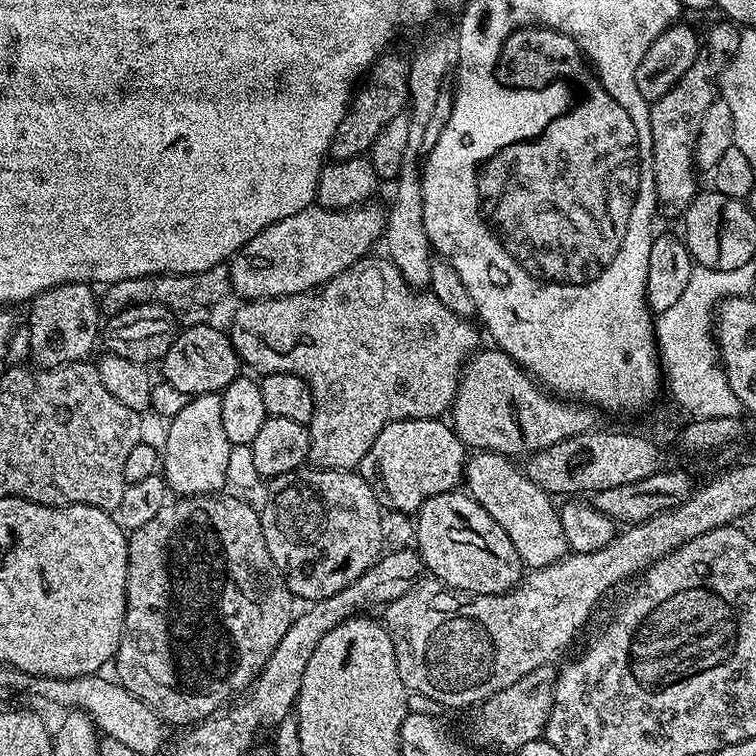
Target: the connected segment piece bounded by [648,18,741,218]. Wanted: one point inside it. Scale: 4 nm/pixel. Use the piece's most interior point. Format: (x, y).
(676, 119)

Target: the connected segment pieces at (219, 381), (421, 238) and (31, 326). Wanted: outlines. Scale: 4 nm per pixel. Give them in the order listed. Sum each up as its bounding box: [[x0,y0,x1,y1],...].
[[158,323,242,398],[382,139,434,290],[28,284,102,368]]

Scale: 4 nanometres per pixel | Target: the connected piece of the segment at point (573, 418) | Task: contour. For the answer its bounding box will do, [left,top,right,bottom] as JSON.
[450,356,597,458]

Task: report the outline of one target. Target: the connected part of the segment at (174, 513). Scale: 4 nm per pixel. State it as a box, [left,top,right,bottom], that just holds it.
[114,494,294,726]

